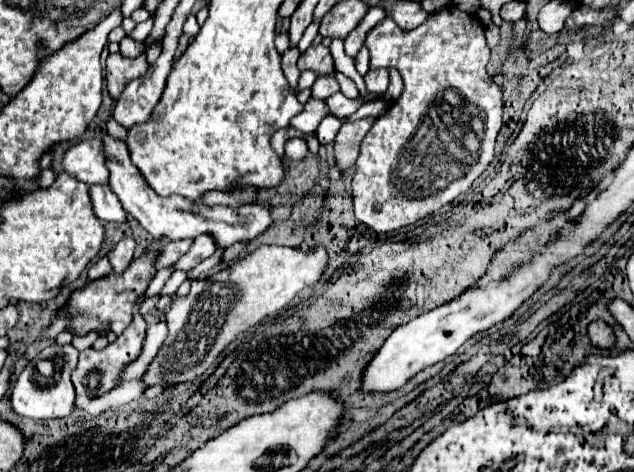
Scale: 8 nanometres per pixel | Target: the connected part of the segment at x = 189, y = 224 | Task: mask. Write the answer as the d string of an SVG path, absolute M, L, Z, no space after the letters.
M108 133L102 137L102 147L104 147L104 159L106 159L106 169L110 171L110 189L116 193L120 199L124 211L132 215L134 219L140 221L140 225L156 239L168 237L168 239L196 239L202 233L212 233L216 239L216 245L220 247L230 247L238 241L252 241L258 237L270 223L270 211L258 203L242 205L242 207L202 207L198 203L192 203L180 195L170 195L170 197L160 197L156 195L144 177L140 177L140 171L132 165L126 143L122 139L116 139Z

